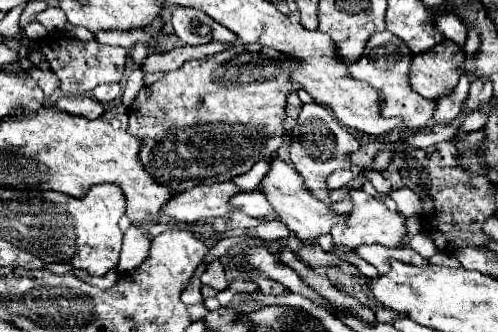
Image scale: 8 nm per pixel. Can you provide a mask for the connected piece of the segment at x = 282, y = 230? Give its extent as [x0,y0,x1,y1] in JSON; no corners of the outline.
[244,220,292,240]

